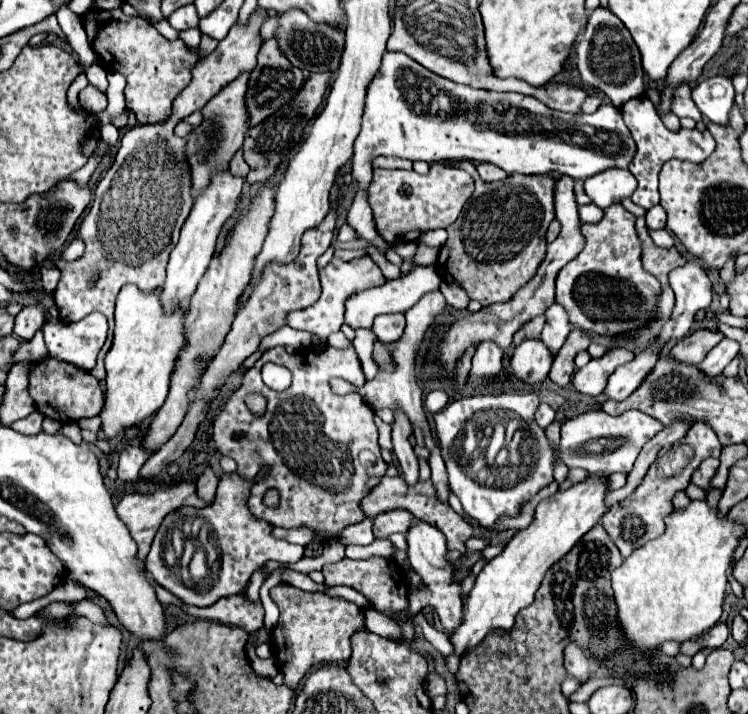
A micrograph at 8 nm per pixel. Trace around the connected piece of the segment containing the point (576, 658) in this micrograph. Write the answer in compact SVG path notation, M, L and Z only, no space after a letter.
M568 644L566 652L564 652L564 666L566 666L566 672L570 676L574 676L580 684L588 682L592 670L594 670L592 660L588 658L588 652L584 652L576 644Z

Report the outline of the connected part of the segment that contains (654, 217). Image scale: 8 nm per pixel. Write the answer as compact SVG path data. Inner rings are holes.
M654 206L646 212L646 226L650 230L658 230L658 228L666 228L666 212L662 206Z

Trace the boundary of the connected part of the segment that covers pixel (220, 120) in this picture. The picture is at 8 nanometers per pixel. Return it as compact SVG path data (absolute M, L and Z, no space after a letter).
M248 74L238 76L232 84L228 84L228 88L222 88L222 92L216 94L216 98L212 98L204 106L202 110L204 122L188 134L186 152L188 152L188 162L192 168L192 190L196 192L204 188L204 182L208 184L208 176L212 176L212 168L216 168L216 160L224 160L224 164L228 164L234 152L244 142L244 134L248 132L248 118L244 116L246 84L248 84Z

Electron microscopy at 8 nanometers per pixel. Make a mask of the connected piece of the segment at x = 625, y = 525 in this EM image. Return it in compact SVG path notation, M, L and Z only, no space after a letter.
M696 422L690 428L688 436L684 436L684 440L680 440L668 448L662 448L658 452L658 458L646 472L640 486L628 498L624 498L620 504L614 504L602 516L602 526L606 528L606 532L610 534L612 542L618 546L618 550L624 558L628 558L634 552L634 548L644 546L648 540L652 540L654 536L660 536L664 532L664 516L668 512L672 512L672 508L674 508L672 496L678 490L686 490L690 476L700 466L700 462L710 456L718 458L720 450L722 450L722 444L718 442L718 436L712 430L712 426L708 422Z

